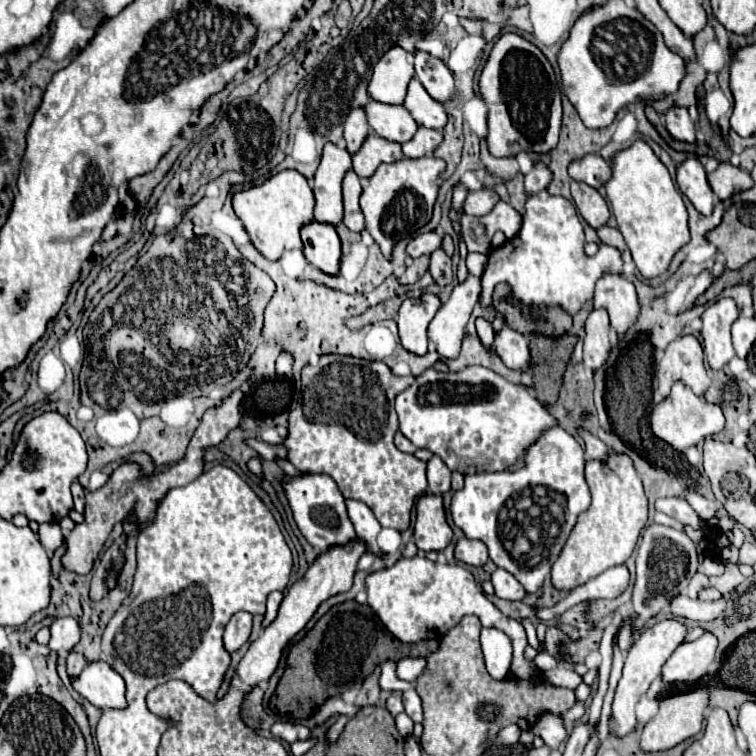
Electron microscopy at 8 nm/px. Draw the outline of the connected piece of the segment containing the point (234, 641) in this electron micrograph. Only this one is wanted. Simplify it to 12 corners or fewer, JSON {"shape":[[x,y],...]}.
{"shape":[[238,611],[224,631],[224,647],[240,649],[252,629],[252,615]]}

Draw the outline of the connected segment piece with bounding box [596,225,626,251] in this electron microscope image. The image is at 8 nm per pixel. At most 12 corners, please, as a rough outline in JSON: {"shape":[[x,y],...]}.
{"shape":[[602,225],[596,229],[602,243],[626,249],[618,229]]}

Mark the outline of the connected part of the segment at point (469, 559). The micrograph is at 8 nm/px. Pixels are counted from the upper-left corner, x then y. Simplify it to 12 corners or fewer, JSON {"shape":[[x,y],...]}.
{"shape":[[460,539],[454,557],[466,565],[484,565],[488,549],[482,541]]}

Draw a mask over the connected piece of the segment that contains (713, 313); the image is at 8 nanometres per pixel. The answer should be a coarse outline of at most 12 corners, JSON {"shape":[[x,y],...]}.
{"shape":[[732,297],[702,313],[702,347],[712,369],[734,357]]}

